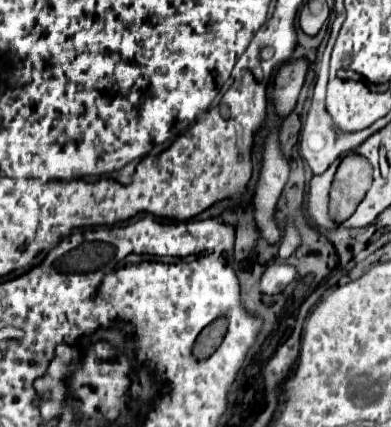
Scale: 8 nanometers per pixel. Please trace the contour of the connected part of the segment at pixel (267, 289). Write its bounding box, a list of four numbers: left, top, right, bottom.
[260,263,296,295]

